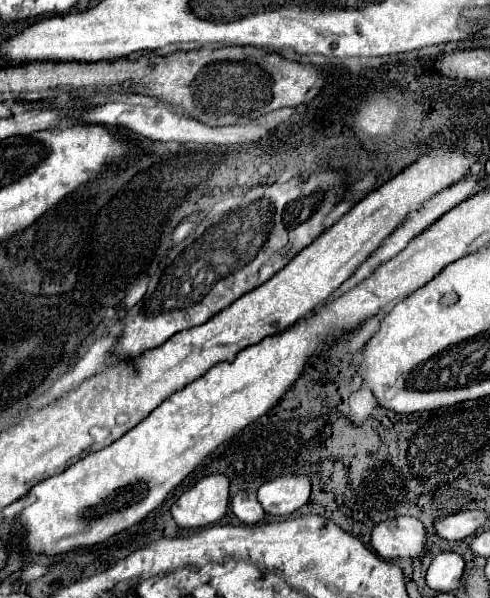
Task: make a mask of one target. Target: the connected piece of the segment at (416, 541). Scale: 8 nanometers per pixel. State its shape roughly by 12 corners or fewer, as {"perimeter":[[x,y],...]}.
{"perimeter":[[401,516],[373,528],[371,546],[385,560],[425,554],[427,530]]}

